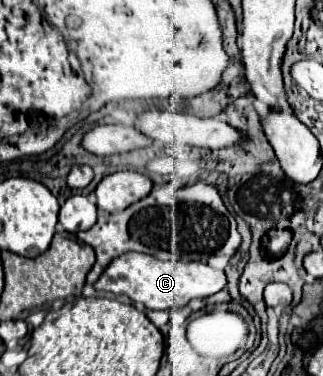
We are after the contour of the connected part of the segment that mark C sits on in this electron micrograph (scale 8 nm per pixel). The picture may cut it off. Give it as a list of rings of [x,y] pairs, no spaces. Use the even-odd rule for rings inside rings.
[[[127,252],[117,256],[99,280],[93,284],[95,290],[111,294],[127,294],[133,302],[141,302],[147,310],[173,310],[183,308],[193,298],[207,298],[225,288],[225,272],[211,268],[203,262],[173,262],[159,260],[141,252]]]

